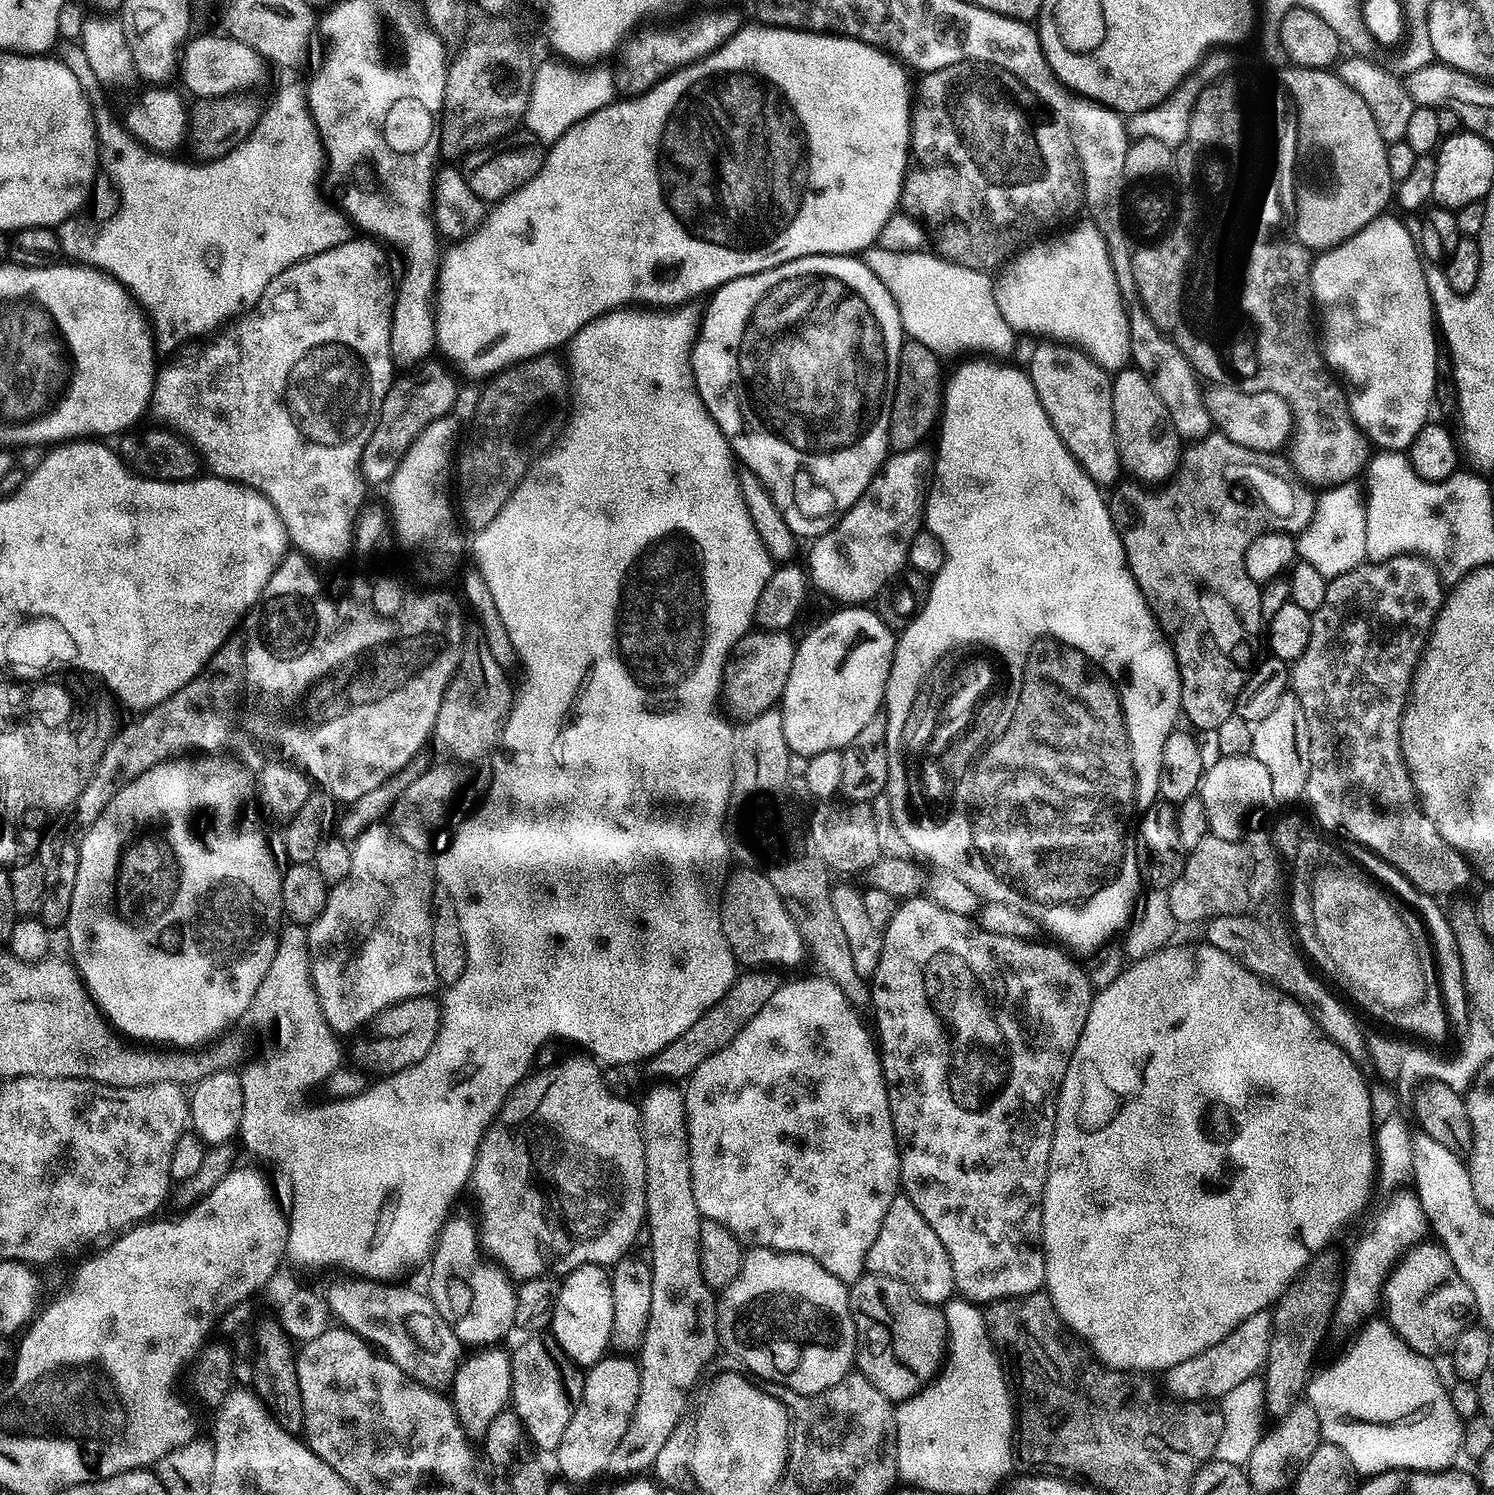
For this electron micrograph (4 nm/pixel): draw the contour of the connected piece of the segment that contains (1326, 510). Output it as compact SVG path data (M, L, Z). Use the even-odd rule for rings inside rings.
M1347 481L1325 489L1317 497L1311 522L1297 537L1297 555L1328 579L1344 574L1366 558L1365 499L1355 481Z

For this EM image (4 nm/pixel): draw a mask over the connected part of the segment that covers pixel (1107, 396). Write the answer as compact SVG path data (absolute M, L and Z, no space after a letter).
M1068 342L1040 343L1026 363L1026 371L1034 390L1038 390L1042 410L1046 410L1054 430L1058 430L1058 438L1062 438L1066 450L1070 450L1089 478L1097 486L1115 485L1121 479L1122 465L1114 434L1112 376L1095 364L1088 353Z

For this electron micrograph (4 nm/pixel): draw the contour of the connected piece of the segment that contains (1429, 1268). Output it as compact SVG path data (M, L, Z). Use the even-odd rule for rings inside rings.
M1421 1242L1412 1245L1412 1247L1409 1248L1407 1252L1403 1253L1400 1259L1397 1260L1395 1264L1393 1264L1392 1269L1388 1273L1382 1287L1382 1312L1384 1308L1385 1314L1388 1315L1388 1318L1386 1318L1386 1324L1388 1328L1390 1328L1392 1332L1395 1333L1396 1340L1398 1340L1405 1349L1408 1349L1409 1352L1416 1352L1419 1356L1427 1356L1432 1358L1435 1357L1435 1352L1440 1352L1443 1350L1443 1348L1445 1351L1445 1349L1451 1345L1452 1341L1455 1340L1459 1332L1464 1331L1466 1325L1469 1323L1468 1315L1473 1315L1474 1307L1470 1288L1459 1276L1458 1270L1456 1270L1455 1267L1451 1264L1451 1260L1447 1256L1446 1252L1440 1247L1438 1243L1428 1243L1429 1242Z

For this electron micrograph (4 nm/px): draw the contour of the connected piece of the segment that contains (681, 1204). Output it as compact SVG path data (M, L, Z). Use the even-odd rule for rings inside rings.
M658 1082L639 1105L640 1119L646 1146L646 1240L652 1247L652 1293L650 1294L650 1318L646 1322L644 1339L638 1349L640 1366L640 1394L630 1426L618 1444L618 1450L610 1457L610 1469L620 1476L644 1474L655 1465L658 1450L666 1446L676 1432L684 1411L688 1408L688 1395L700 1380L704 1367L716 1356L720 1335L716 1329L717 1293L702 1276L700 1265L700 1221L702 1219L695 1201L692 1181L692 1155L688 1141L688 1119L684 1105L684 1093L675 1083Z

